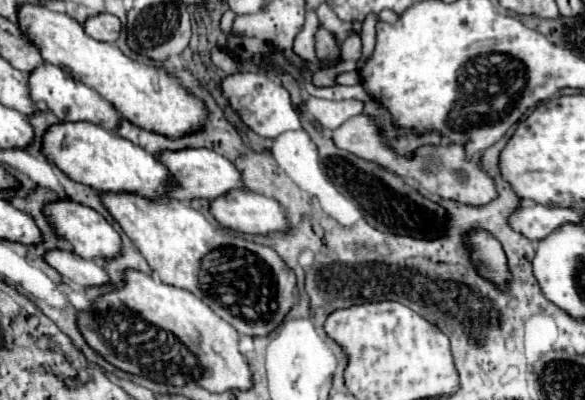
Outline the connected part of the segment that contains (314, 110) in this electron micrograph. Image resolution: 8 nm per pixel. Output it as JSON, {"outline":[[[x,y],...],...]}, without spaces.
{"outline":[[[309,96],[305,100],[305,104],[301,106],[301,112],[317,118],[325,130],[335,130],[349,118],[361,114],[361,110],[363,110],[363,104],[359,100],[333,102],[333,100],[323,100],[323,98],[315,98],[315,96]]]}

